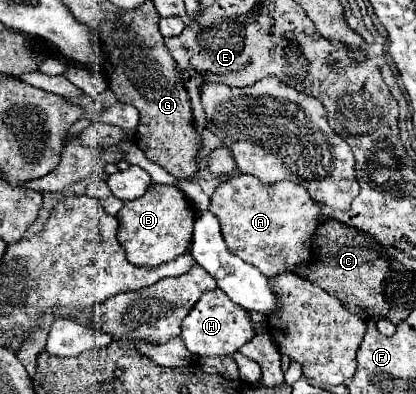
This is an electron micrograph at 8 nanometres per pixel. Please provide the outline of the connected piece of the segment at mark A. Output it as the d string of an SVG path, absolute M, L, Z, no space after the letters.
M237 175L215 189L209 211L219 219L229 251L265 275L291 271L313 259L313 235L321 211L303 185L291 181L265 185L251 175Z

